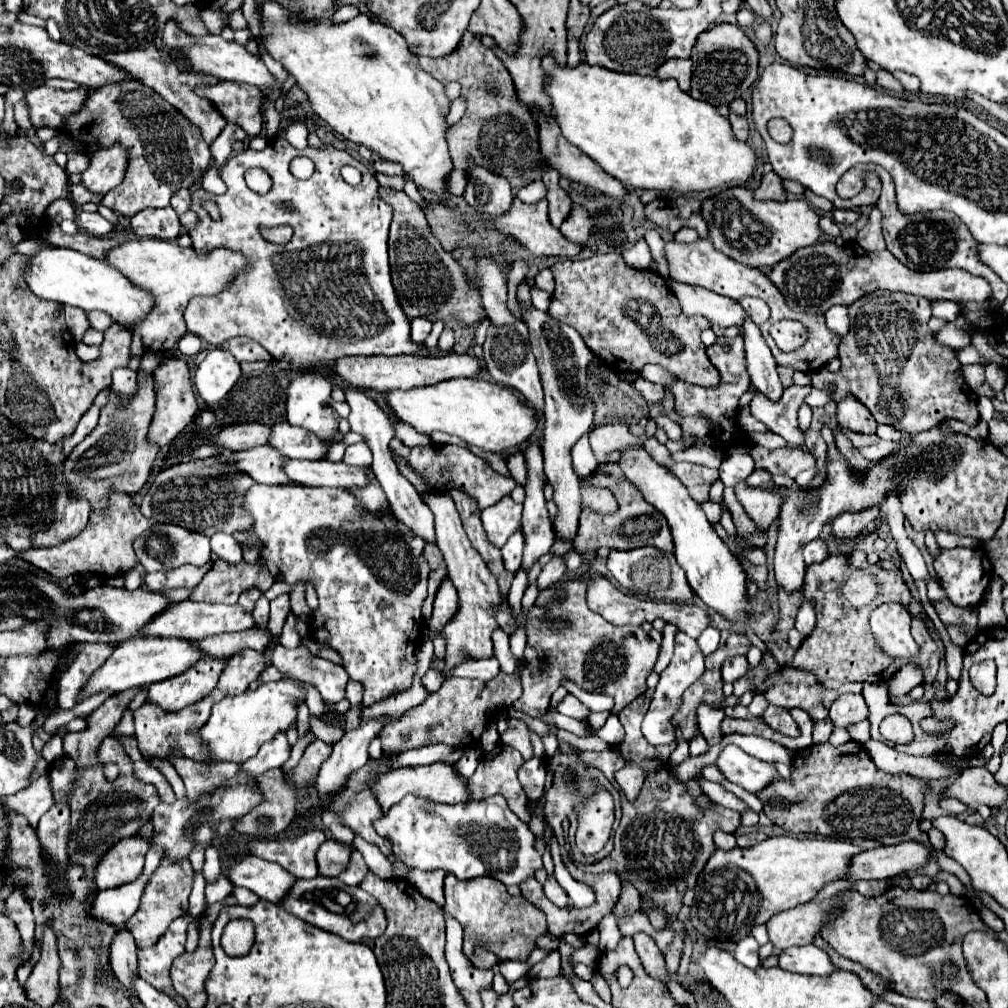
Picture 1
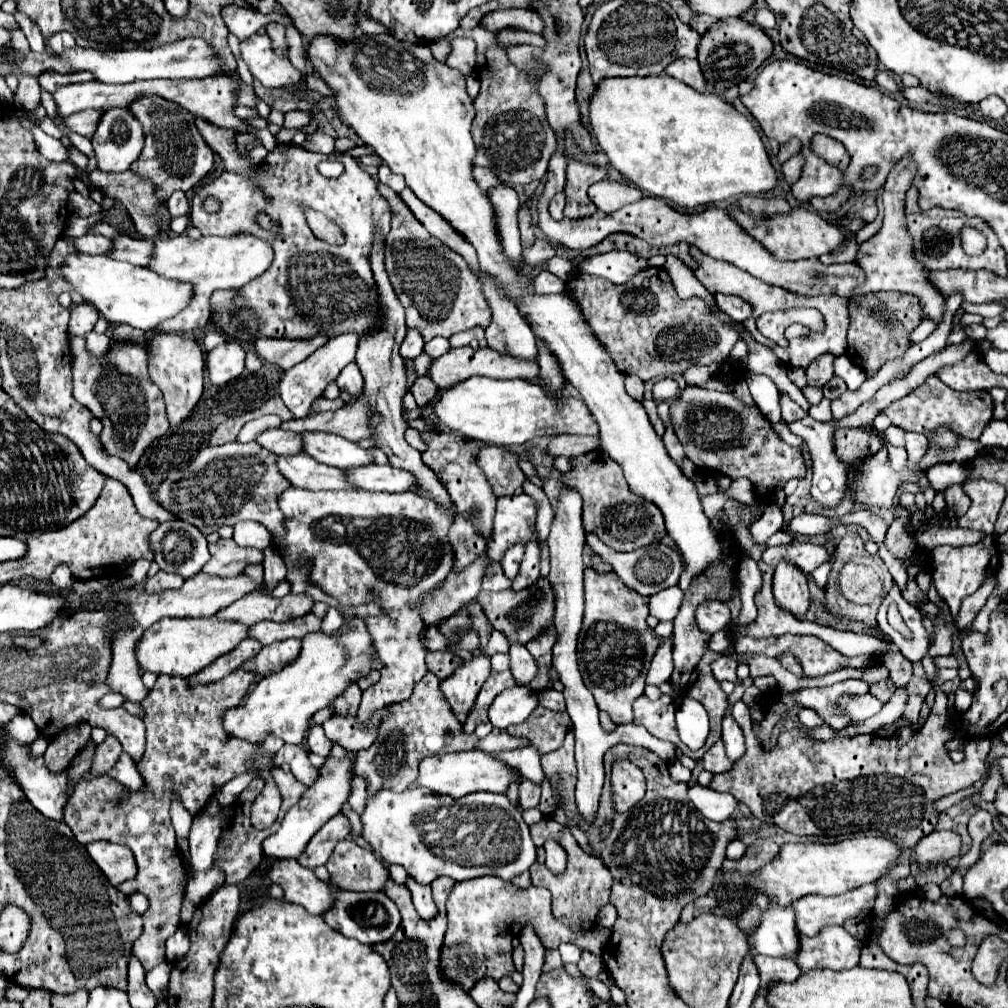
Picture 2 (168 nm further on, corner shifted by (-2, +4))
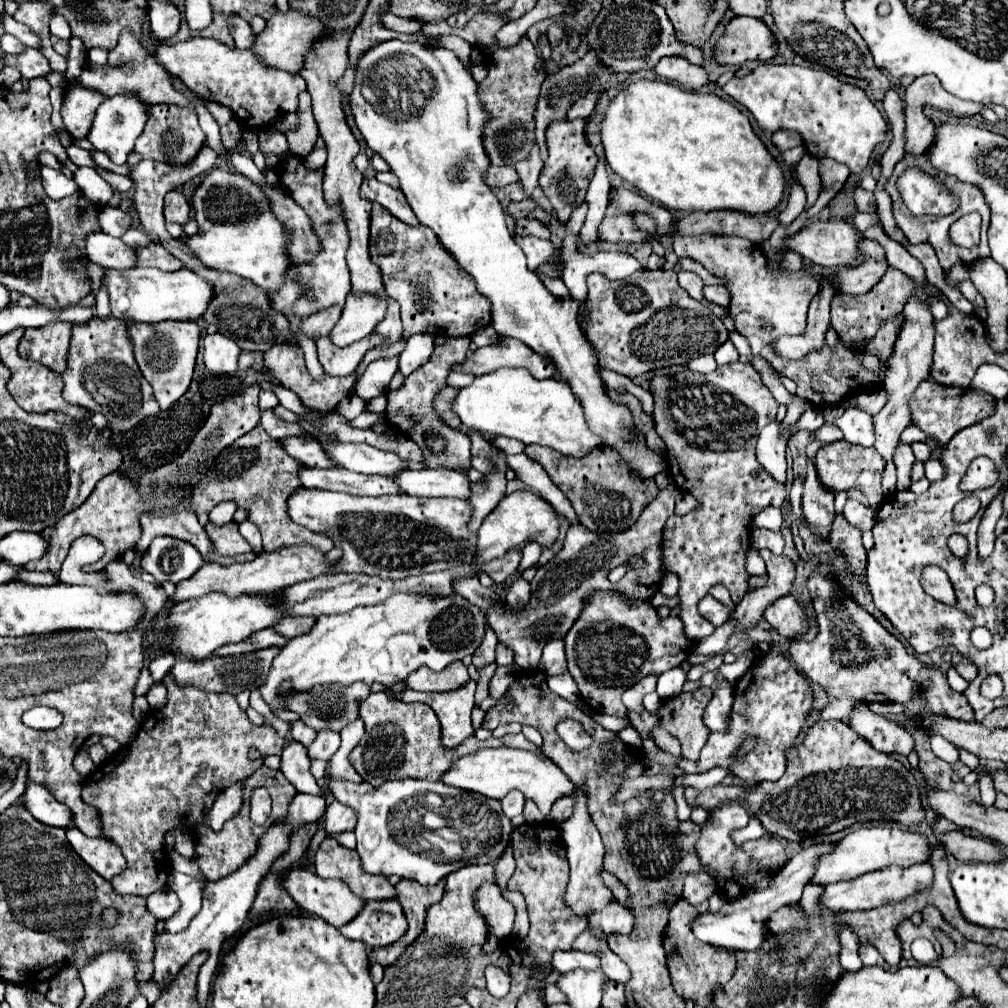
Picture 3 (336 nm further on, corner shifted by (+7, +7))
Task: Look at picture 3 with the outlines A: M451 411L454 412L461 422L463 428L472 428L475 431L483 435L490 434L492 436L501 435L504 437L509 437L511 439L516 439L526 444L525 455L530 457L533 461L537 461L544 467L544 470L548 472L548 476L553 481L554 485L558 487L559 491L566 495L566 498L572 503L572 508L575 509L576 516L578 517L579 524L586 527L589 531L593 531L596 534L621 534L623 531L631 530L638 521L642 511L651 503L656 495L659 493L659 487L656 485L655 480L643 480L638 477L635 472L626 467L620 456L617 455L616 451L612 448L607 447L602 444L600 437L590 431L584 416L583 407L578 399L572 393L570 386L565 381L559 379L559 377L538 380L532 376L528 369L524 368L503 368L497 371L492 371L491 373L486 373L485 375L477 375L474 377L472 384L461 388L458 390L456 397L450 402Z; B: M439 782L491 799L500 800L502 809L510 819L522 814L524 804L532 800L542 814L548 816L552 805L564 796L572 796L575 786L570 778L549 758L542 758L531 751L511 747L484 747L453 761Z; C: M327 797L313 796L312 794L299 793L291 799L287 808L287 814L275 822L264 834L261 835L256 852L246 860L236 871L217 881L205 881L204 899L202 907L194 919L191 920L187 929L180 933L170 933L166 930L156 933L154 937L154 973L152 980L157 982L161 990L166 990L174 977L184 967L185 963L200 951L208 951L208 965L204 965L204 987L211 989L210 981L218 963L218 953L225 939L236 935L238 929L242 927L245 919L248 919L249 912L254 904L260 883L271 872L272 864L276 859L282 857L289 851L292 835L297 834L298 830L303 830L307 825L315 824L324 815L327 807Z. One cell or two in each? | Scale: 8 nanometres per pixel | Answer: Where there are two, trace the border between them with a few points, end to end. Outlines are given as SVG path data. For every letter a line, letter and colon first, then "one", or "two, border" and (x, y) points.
A: two, border (601, 444), (593, 446), (582, 455), (564, 454), (537, 443), (530, 443), (527, 446)
B: two, border (527, 799), (517, 789), (511, 789), (500, 800)
C: one

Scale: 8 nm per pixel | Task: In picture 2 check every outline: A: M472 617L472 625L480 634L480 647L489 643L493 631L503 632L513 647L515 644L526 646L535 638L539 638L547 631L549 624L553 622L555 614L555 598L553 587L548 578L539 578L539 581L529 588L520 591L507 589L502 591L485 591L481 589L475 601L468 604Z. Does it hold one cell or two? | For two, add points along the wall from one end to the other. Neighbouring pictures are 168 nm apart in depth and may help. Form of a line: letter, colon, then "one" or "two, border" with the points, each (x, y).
A: two, border (475, 600), (484, 615), (494, 630)

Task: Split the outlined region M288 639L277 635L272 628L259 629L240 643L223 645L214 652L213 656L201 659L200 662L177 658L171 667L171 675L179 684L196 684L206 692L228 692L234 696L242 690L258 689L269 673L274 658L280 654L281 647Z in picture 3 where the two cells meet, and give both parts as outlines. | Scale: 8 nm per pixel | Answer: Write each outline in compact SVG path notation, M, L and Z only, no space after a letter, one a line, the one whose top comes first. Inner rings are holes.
M272 628L259 629L255 633L252 633L245 641L223 645L223 647L218 648L214 652L213 656L240 655L243 653L251 653L252 651L259 651L266 647L284 647L286 643L288 643L288 639L285 639L282 635L277 635L276 631L273 631Z
M266 647L259 651L243 653L240 655L201 659L200 662L189 661L185 658L177 658L171 667L171 675L179 684L196 684L206 692L228 692L234 696L242 690L258 689L269 673L274 658L280 654L281 647Z

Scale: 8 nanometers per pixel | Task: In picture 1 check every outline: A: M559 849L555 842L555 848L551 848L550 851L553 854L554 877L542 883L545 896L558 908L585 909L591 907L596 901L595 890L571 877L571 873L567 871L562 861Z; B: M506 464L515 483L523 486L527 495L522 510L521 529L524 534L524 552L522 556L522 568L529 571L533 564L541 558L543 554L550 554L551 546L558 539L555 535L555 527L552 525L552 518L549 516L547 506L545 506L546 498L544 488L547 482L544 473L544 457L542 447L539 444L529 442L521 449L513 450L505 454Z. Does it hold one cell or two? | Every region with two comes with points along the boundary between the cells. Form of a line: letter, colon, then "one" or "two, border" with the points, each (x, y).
A: two, border (554, 877), (569, 898), (570, 906)
B: two, border (521, 449), (526, 469), (523, 486)

